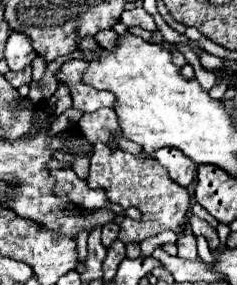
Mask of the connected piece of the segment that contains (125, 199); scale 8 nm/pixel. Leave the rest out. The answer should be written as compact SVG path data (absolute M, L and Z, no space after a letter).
M97 141L91 155L91 169L87 177L87 185L91 189L103 189L109 203L119 205L121 209L135 207L141 213L139 221L123 219L119 239L123 243L137 241L141 243L147 237L159 235L161 231L181 233L187 229L187 211L189 211L189 193L185 187L177 185L165 173L165 167L159 165L157 159L139 159L125 151L111 151L105 143Z

